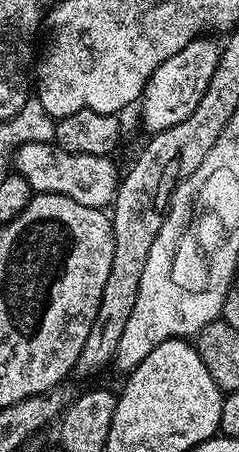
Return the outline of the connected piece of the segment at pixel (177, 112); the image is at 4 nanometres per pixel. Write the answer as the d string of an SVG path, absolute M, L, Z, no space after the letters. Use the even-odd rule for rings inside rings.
M212 37L191 39L174 57L162 61L158 69L148 79L144 94L138 100L140 115L144 118L144 127L148 133L162 129L170 129L178 125L178 121L186 121L194 109L198 109L198 101L202 101L202 93L206 93L206 85L210 85L210 77L214 77L214 69L218 69L221 44L215 43Z

